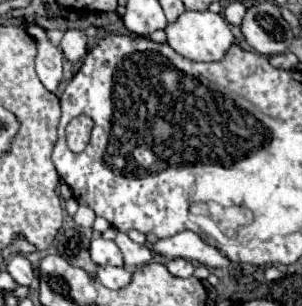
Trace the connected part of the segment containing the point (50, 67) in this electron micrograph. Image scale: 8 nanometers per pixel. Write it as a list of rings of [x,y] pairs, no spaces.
[[[29,21],[23,25],[23,29],[35,39],[35,45],[37,45],[37,75],[41,79],[41,83],[49,89],[49,91],[57,91],[57,85],[63,77],[63,55],[57,53],[59,49],[55,45],[51,45],[49,37],[47,37],[47,31],[35,23],[35,21]]]

